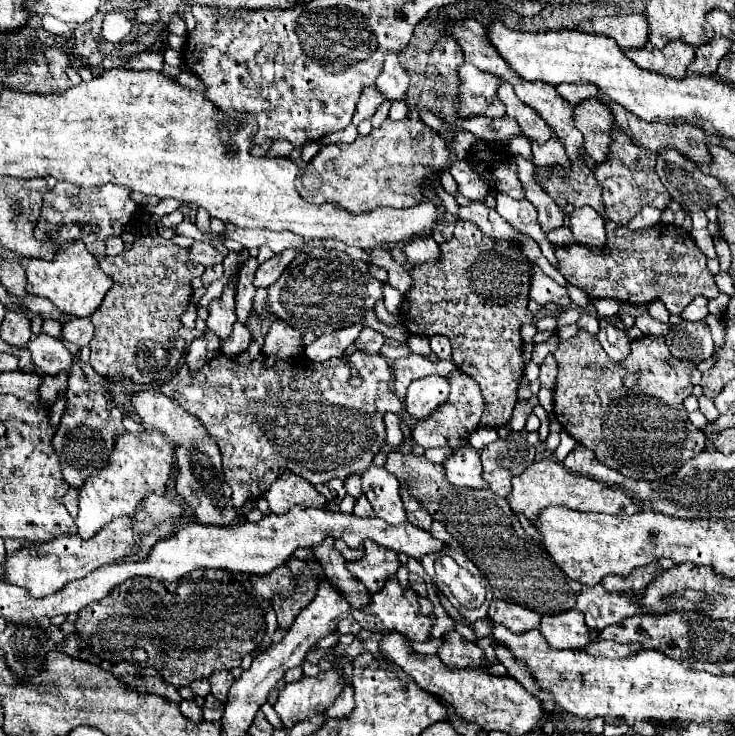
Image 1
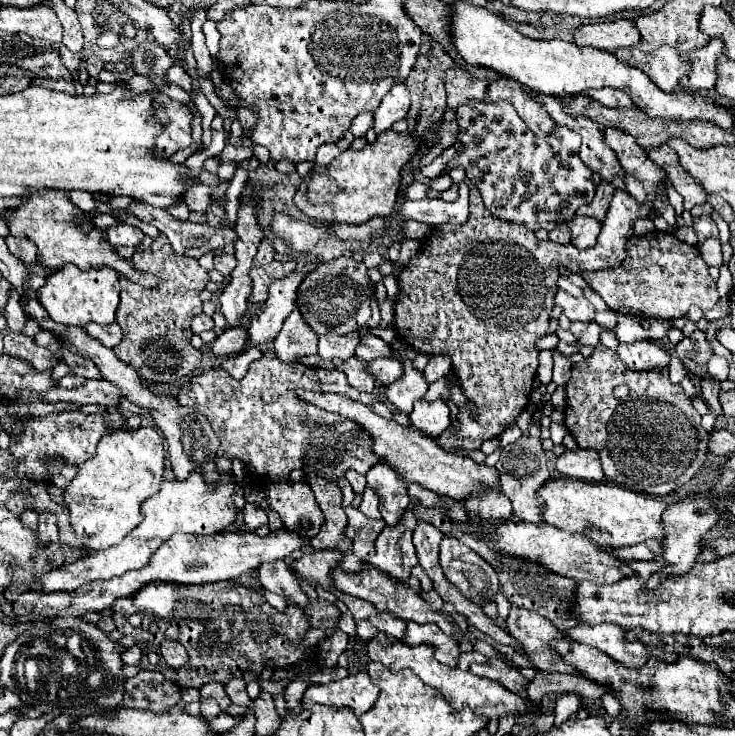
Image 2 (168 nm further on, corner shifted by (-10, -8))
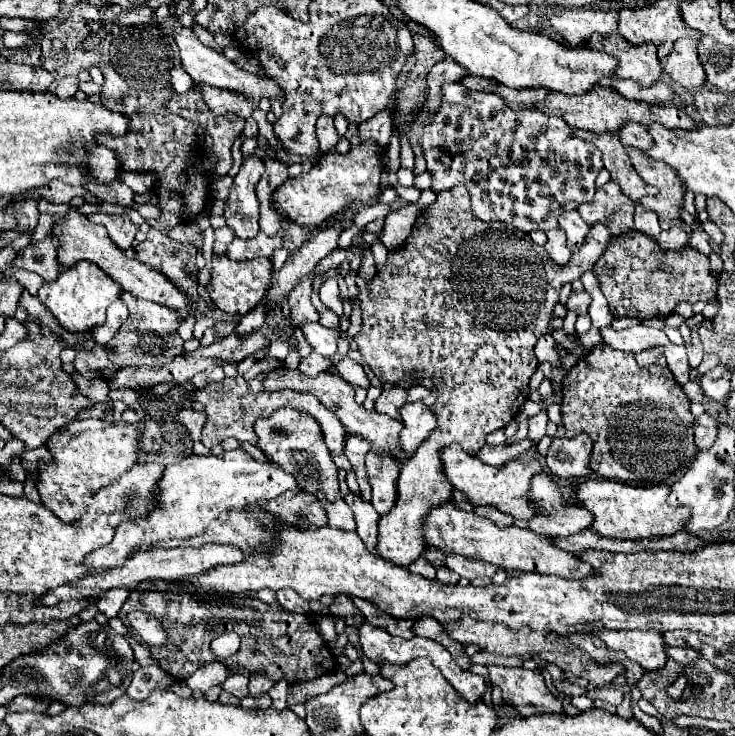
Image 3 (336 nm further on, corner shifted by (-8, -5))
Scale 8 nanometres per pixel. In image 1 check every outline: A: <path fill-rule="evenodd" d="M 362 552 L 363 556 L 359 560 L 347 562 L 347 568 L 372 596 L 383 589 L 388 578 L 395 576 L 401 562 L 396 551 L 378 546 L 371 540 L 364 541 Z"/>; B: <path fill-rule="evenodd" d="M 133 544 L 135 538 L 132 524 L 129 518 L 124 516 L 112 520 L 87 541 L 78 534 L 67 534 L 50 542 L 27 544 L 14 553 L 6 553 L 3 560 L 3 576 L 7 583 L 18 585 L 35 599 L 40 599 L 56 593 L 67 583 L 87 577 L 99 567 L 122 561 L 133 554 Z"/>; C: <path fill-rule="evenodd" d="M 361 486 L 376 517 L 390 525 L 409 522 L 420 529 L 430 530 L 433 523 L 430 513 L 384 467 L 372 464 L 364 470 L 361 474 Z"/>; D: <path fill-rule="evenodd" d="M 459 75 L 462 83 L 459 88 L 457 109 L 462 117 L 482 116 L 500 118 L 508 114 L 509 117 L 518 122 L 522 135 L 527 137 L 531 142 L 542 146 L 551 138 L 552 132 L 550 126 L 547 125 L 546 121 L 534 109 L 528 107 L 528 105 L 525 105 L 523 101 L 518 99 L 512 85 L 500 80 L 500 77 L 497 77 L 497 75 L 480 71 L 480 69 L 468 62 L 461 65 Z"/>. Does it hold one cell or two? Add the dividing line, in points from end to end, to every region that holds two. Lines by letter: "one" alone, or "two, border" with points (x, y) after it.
A: one
B: one
C: two, border (402, 487), (399, 492), (407, 521)
D: two, border (502, 81), (496, 88), (496, 95), (504, 105), (506, 113)

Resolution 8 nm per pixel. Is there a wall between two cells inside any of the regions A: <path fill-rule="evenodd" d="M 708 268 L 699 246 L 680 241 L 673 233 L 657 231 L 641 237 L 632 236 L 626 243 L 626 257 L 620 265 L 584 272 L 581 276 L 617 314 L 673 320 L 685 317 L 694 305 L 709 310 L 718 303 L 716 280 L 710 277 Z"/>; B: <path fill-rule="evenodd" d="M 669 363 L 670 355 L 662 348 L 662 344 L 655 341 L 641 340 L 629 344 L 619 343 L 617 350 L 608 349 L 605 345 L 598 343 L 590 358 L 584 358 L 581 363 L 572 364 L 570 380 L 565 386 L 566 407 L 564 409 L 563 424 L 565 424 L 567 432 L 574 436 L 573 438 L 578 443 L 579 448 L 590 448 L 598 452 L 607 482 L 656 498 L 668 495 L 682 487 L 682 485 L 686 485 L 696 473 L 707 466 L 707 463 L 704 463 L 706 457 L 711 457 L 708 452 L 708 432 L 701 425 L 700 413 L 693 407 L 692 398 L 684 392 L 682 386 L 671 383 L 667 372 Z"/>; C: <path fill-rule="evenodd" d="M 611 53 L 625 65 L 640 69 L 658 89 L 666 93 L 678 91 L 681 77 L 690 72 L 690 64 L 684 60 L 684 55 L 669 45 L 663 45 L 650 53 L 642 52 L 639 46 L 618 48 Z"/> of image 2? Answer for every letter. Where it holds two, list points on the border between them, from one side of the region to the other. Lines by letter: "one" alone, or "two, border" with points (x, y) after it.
A: one
B: two, border (617, 350), (618, 358), (634, 370), (666, 368)
C: one

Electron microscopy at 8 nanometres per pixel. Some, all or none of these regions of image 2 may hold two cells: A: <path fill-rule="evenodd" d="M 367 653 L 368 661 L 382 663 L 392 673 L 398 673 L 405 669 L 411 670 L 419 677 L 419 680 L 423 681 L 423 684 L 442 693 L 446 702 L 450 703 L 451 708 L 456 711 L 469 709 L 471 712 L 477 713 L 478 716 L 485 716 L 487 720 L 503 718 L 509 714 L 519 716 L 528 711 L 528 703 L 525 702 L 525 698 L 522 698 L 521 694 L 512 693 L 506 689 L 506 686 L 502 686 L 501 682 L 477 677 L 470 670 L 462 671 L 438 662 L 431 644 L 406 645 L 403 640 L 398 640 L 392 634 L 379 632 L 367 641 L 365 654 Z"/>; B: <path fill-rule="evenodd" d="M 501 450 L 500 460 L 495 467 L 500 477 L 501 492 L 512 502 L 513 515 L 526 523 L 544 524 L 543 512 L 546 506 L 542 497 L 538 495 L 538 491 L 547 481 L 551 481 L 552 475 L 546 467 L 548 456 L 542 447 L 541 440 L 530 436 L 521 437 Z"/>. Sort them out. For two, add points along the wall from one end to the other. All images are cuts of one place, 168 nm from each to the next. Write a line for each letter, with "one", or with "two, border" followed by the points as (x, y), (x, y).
A: one
B: one

